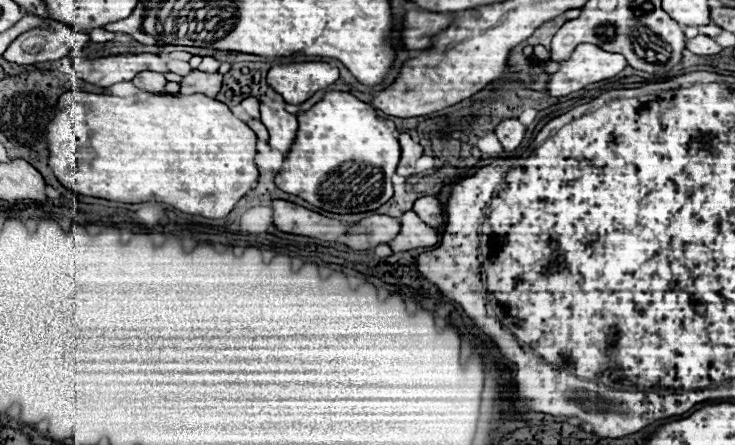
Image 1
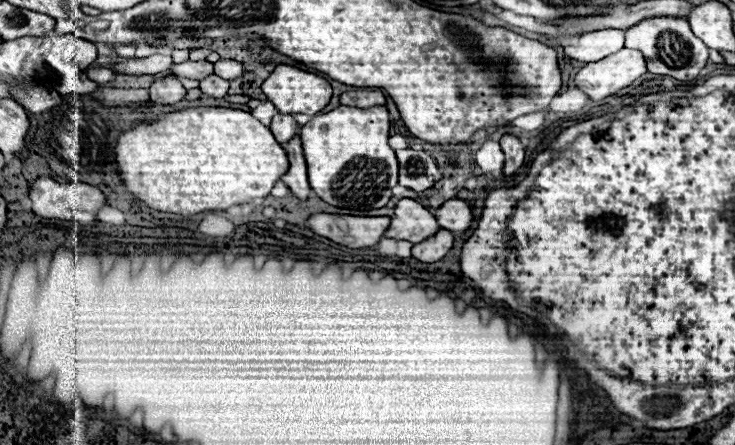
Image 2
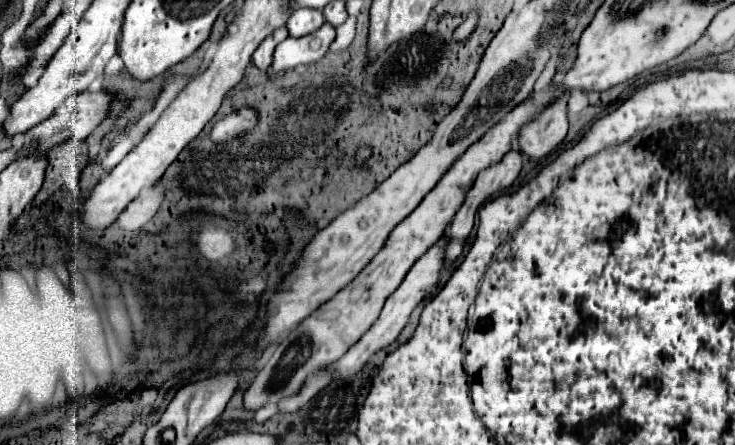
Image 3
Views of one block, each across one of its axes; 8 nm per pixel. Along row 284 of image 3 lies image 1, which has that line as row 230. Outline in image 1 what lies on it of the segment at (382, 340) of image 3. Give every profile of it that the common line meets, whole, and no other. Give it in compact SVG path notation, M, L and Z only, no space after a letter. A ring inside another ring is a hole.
M412 210L400 216L400 232L394 240L388 242L392 252L404 252L420 246L434 246L438 242L438 232L430 230Z

